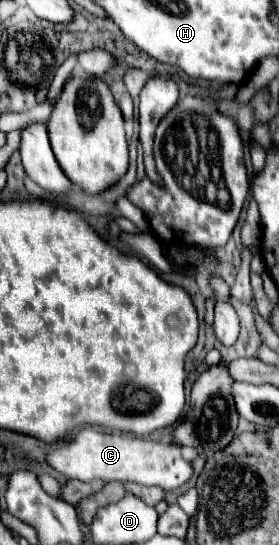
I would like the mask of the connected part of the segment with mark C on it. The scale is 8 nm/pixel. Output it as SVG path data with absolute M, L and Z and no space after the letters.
M84 427L72 443L54 447L48 453L48 463L66 475L68 479L92 481L134 481L140 485L156 485L164 491L172 491L182 483L190 481L194 475L192 461L184 459L182 447L178 443L160 443L144 437L132 437L122 433L102 433L92 427Z

